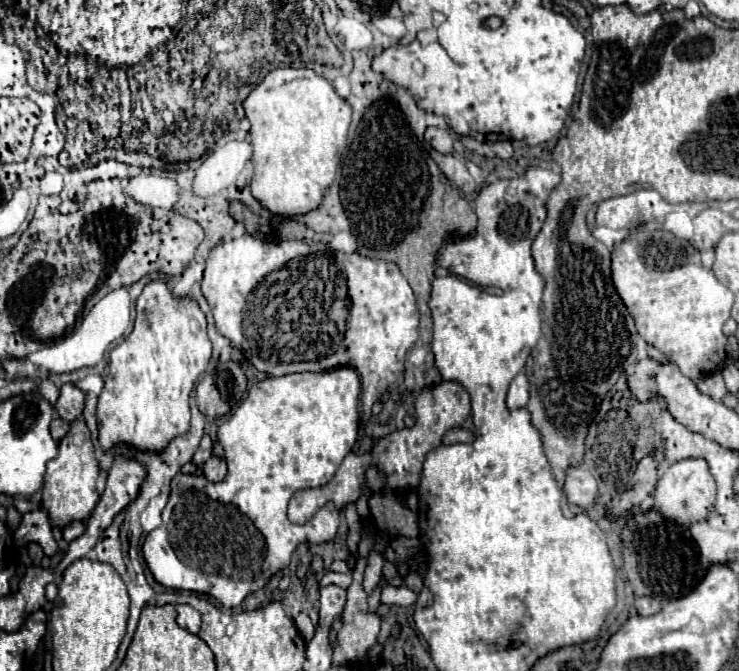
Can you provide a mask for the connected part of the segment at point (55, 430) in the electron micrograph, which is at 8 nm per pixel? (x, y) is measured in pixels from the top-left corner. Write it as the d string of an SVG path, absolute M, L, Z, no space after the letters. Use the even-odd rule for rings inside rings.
M56 417L56 419L52 421L52 425L50 425L50 431L52 431L52 437L54 437L56 441L60 441L60 439L68 433L68 423L62 421L60 417Z

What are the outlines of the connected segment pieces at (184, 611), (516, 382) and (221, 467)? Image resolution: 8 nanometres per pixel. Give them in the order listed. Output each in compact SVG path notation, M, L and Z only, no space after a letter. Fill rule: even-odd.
M176 605L176 609L178 609L178 625L190 633L198 633L202 623L200 611L196 611L192 605Z
M518 373L518 375L512 379L510 389L508 389L508 399L506 399L508 409L526 407L528 395L530 395L530 383L528 383L528 379L526 379L524 373Z
M212 455L212 457L204 463L202 471L204 471L204 477L206 477L208 481L222 481L222 479L226 477L226 461L224 461L222 457L214 457L214 455Z

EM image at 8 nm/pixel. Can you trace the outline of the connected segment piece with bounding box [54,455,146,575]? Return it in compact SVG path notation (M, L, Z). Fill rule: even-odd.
M116 455L116 457L114 457L114 463L112 463L112 467L110 467L110 471L108 471L106 489L104 489L104 493L100 495L100 501L96 503L92 515L84 521L84 523L86 523L84 533L68 545L68 551L66 551L66 555L62 557L60 565L54 569L54 575L62 575L62 571L64 571L72 561L82 559L82 557L96 545L96 539L102 535L102 531L104 531L106 527L110 527L110 523L114 521L114 517L116 517L122 509L126 509L126 507L138 497L144 479L146 479L146 467L144 467L140 461L136 461L134 457L124 457L124 455Z

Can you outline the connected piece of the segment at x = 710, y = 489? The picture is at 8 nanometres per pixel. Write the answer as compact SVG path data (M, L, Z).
M688 457L662 471L662 477L658 479L656 487L654 509L658 509L668 519L688 527L692 521L708 517L708 513L714 509L714 503L716 503L716 481L710 473L710 465L706 459Z

